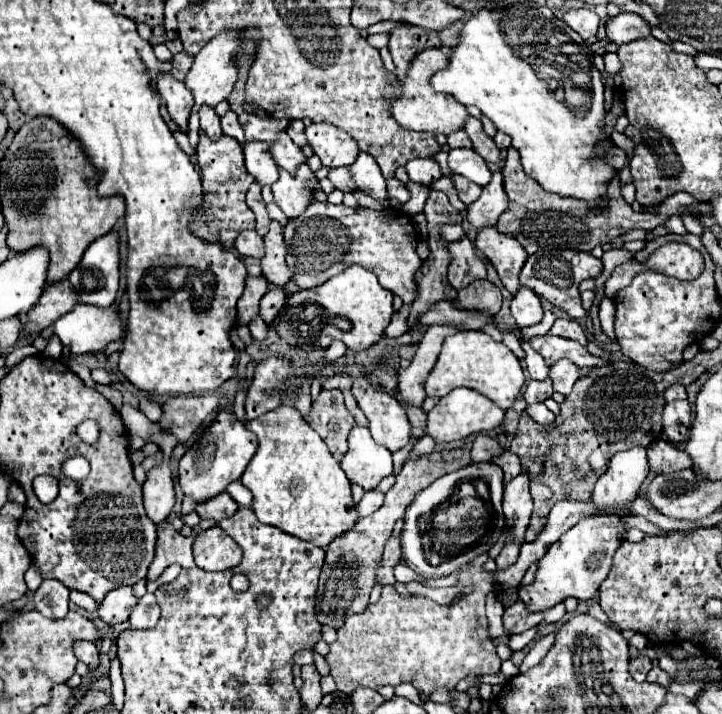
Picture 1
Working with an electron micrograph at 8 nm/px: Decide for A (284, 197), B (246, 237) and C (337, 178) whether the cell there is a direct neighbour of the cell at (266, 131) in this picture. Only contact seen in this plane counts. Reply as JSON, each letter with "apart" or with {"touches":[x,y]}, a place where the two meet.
{"A":"apart","B":"apart","C":"apart"}

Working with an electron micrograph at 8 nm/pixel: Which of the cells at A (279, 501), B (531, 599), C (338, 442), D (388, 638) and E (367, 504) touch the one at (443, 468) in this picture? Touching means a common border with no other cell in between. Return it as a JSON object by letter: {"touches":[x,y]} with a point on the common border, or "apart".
{"A":{"touches":[342,533]},"B":"apart","C":"apart","D":{"touches":[350,615]},"E":{"touches":[375,510]}}

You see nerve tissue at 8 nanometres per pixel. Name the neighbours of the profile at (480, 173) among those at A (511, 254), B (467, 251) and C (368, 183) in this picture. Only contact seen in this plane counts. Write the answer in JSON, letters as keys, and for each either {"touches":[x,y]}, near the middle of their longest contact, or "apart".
{"A":"apart","B":"apart","C":"apart"}

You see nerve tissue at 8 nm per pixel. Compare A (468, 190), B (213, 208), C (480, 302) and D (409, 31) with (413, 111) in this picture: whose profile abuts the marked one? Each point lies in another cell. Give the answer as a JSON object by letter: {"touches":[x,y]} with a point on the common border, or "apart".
{"A":"apart","B":"apart","C":"apart","D":{"touches":[413,56]}}

